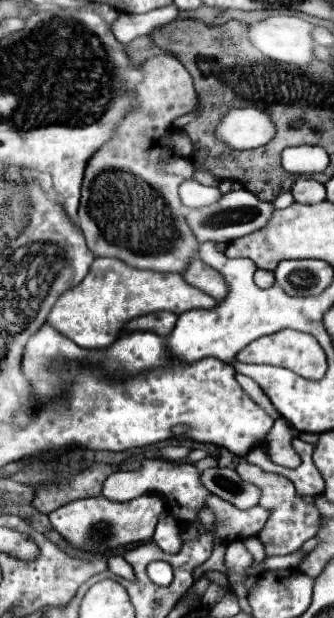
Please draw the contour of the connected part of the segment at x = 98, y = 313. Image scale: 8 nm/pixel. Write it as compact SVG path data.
M95 258L85 280L75 288L67 290L53 306L47 316L47 322L73 340L77 346L87 350L99 350L111 346L123 324L131 318L169 310L175 314L183 314L193 308L213 308L217 304L215 298L201 292L199 288L189 286L181 274L175 272L153 272L153 270L137 270L127 266L117 258Z

